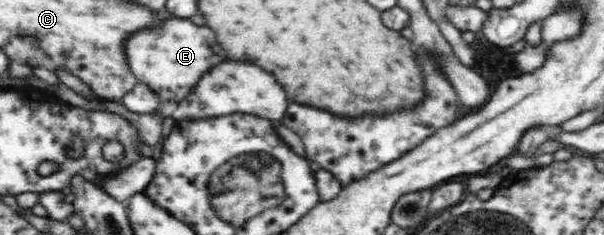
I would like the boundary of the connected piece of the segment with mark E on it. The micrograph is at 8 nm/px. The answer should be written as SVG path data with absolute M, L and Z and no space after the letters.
M176 16L134 32L124 40L124 48L135 77L157 94L161 104L180 104L206 72L226 61L226 52L218 46L216 35L209 26L199 26L190 19Z

